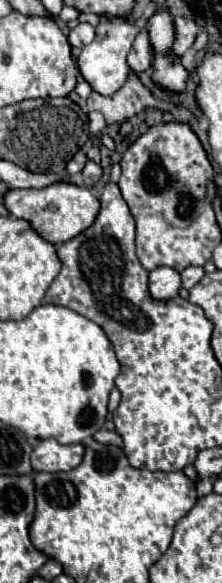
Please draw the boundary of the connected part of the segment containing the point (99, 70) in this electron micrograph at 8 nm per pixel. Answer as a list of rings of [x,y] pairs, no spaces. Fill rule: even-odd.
[[[101,18],[99,26],[97,26],[97,34],[95,40],[91,44],[87,44],[81,52],[81,56],[77,58],[77,66],[81,76],[89,82],[89,86],[99,92],[99,94],[115,94],[123,84],[129,70],[127,64],[127,54],[133,46],[133,26],[125,20],[109,20],[109,18]]]

